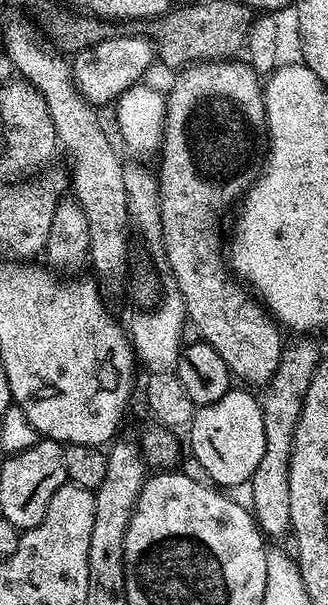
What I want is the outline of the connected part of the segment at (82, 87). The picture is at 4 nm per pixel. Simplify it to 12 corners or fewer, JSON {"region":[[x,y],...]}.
{"region":[[110,36],[70,65],[93,107],[115,103],[156,61],[147,37]]}

